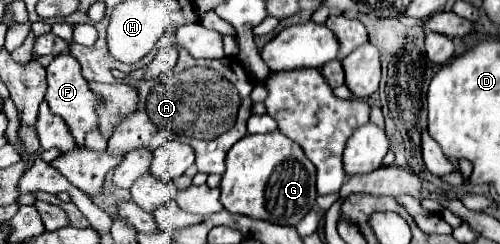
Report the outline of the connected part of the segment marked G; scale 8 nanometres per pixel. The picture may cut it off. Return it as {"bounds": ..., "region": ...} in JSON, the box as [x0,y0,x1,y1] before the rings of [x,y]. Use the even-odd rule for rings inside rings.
{"bounds":[219,130,317,226],"region":[[[279,130],[271,134],[247,134],[227,154],[227,170],[219,186],[221,204],[225,206],[225,210],[233,214],[243,214],[259,220],[275,220],[279,224],[295,226],[307,212],[315,208],[315,198],[317,198],[315,176],[317,176],[317,168],[313,168],[313,162],[305,156],[305,152],[301,152],[301,146],[285,138]]]}

